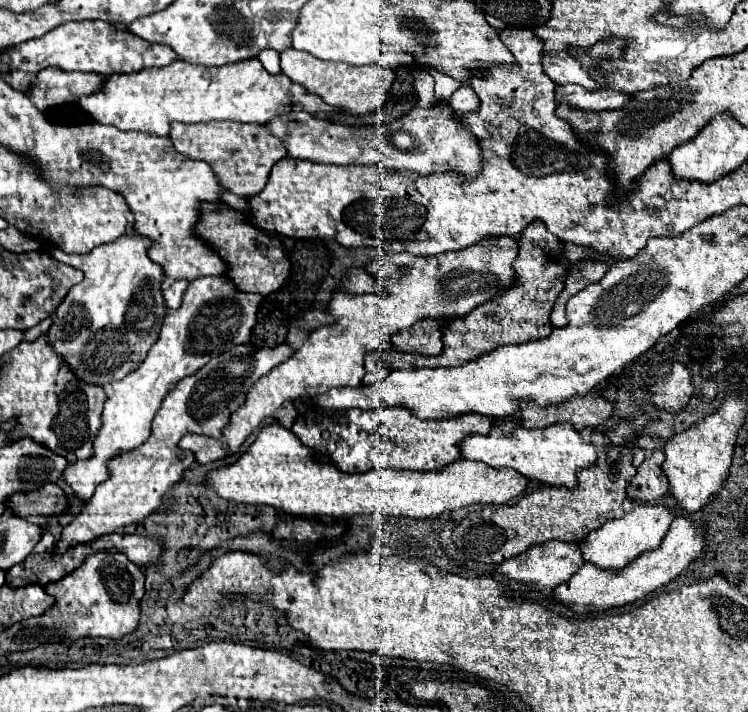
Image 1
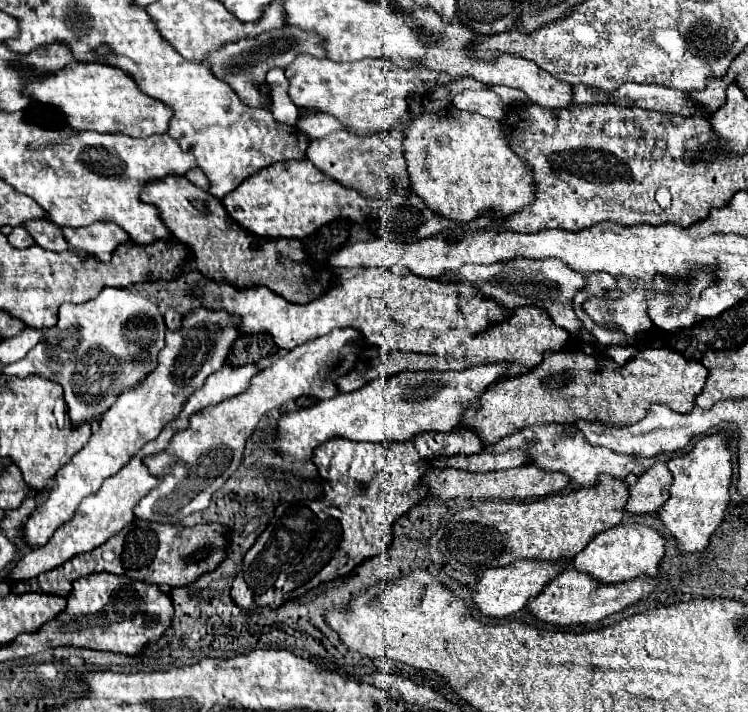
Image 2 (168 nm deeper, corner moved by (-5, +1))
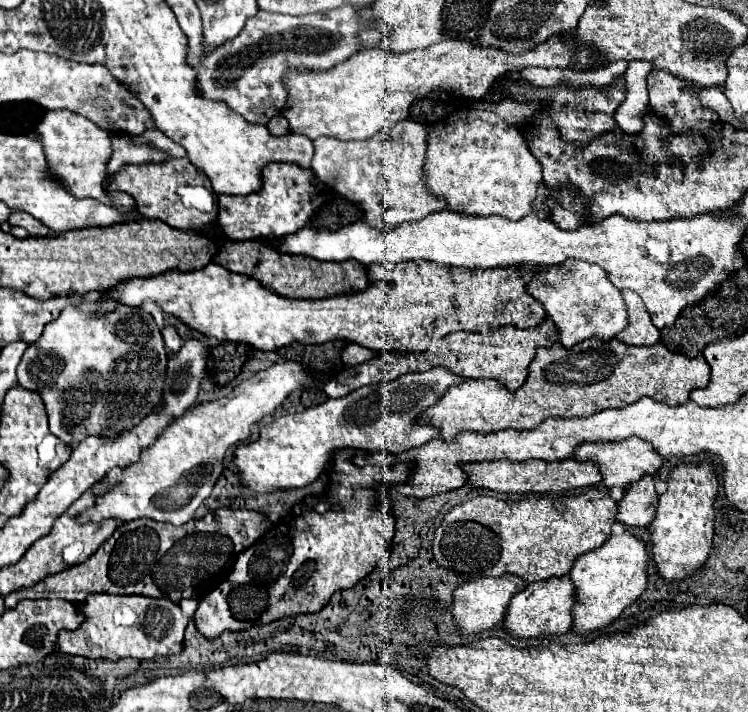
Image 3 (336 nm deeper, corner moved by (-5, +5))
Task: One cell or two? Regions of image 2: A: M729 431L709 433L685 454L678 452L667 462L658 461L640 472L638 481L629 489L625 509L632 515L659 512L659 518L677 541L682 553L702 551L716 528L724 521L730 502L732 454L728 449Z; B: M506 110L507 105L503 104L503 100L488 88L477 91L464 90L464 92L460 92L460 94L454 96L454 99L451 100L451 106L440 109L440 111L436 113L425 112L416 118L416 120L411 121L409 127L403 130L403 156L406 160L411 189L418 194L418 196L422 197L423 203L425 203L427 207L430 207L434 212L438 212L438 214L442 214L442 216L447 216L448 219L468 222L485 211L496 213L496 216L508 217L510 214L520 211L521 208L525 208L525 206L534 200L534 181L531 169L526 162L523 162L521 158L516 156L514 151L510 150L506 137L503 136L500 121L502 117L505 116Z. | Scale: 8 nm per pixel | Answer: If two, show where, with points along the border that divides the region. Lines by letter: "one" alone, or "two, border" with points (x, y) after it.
A: two, border (667, 462), (666, 467), (672, 479), (668, 489), (668, 497), (658, 511)
B: two, border (451, 106), (477, 112), (499, 122)

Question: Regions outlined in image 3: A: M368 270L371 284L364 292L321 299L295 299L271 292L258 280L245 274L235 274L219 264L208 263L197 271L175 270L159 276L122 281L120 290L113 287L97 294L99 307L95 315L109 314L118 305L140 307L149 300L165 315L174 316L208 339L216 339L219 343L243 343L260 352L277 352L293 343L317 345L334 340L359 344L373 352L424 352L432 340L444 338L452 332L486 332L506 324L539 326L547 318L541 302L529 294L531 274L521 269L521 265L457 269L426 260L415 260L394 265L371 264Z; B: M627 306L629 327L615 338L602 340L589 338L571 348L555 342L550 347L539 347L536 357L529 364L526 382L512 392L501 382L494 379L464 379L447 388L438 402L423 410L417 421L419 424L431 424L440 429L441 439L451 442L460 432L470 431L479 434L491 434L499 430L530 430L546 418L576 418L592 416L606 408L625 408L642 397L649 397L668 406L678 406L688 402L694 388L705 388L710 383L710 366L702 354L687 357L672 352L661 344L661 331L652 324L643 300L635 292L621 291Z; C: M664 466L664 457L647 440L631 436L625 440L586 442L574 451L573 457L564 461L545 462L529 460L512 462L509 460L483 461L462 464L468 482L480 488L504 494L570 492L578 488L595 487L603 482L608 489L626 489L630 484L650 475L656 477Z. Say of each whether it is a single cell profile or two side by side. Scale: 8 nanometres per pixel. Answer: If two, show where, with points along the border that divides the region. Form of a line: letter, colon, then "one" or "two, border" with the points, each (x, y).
A: one
B: two, border (615, 338), (638, 346), (659, 342)
C: two, border (572, 457), (578, 460), (586, 459), (593, 462), (601, 472), (602, 481)

